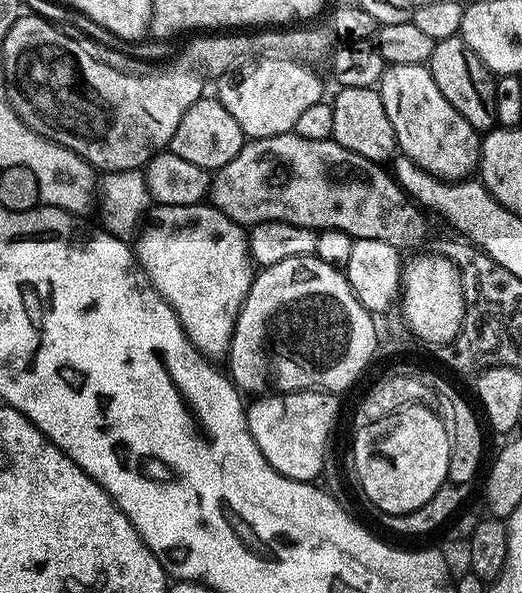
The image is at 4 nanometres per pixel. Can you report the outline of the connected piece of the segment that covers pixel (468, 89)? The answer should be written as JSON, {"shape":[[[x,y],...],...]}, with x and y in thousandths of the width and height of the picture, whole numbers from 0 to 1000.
{"shape":[[[858,62],[831,74],[818,115],[849,164],[864,174],[872,187],[895,201],[916,224],[935,223],[950,212],[946,147],[950,135],[885,64]]]}

